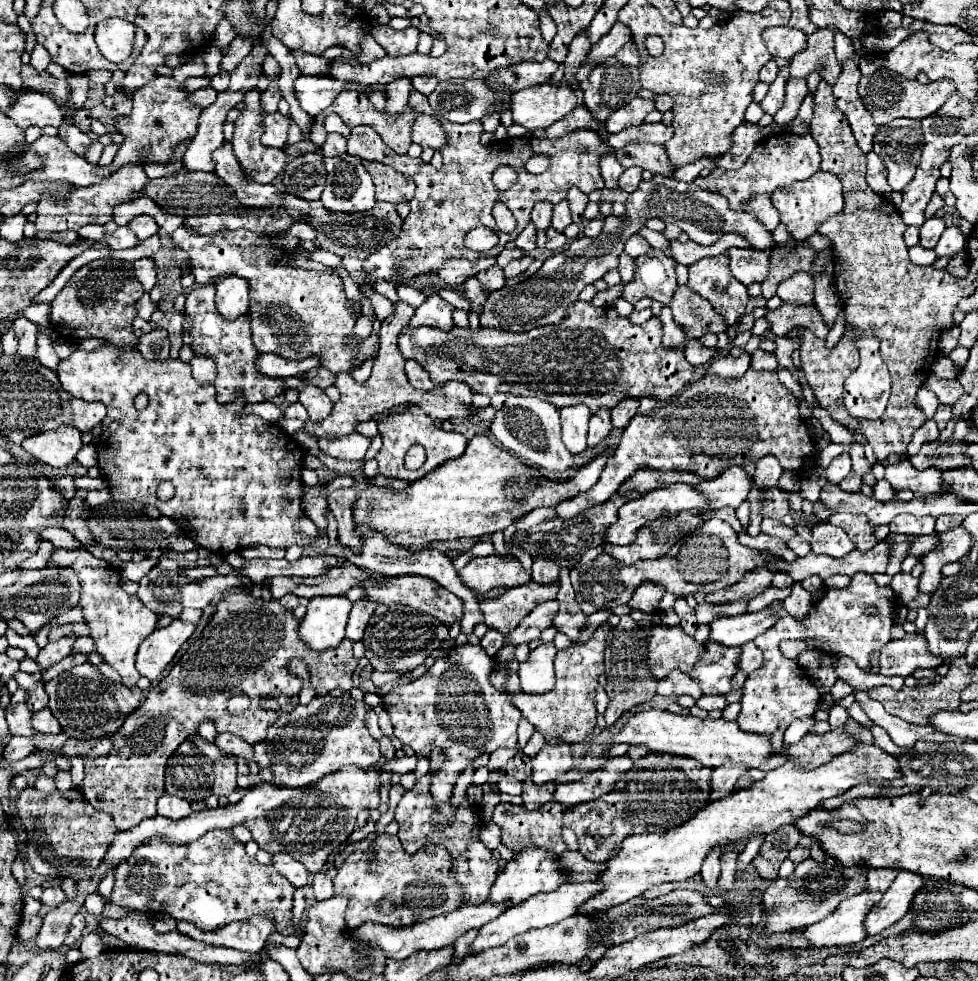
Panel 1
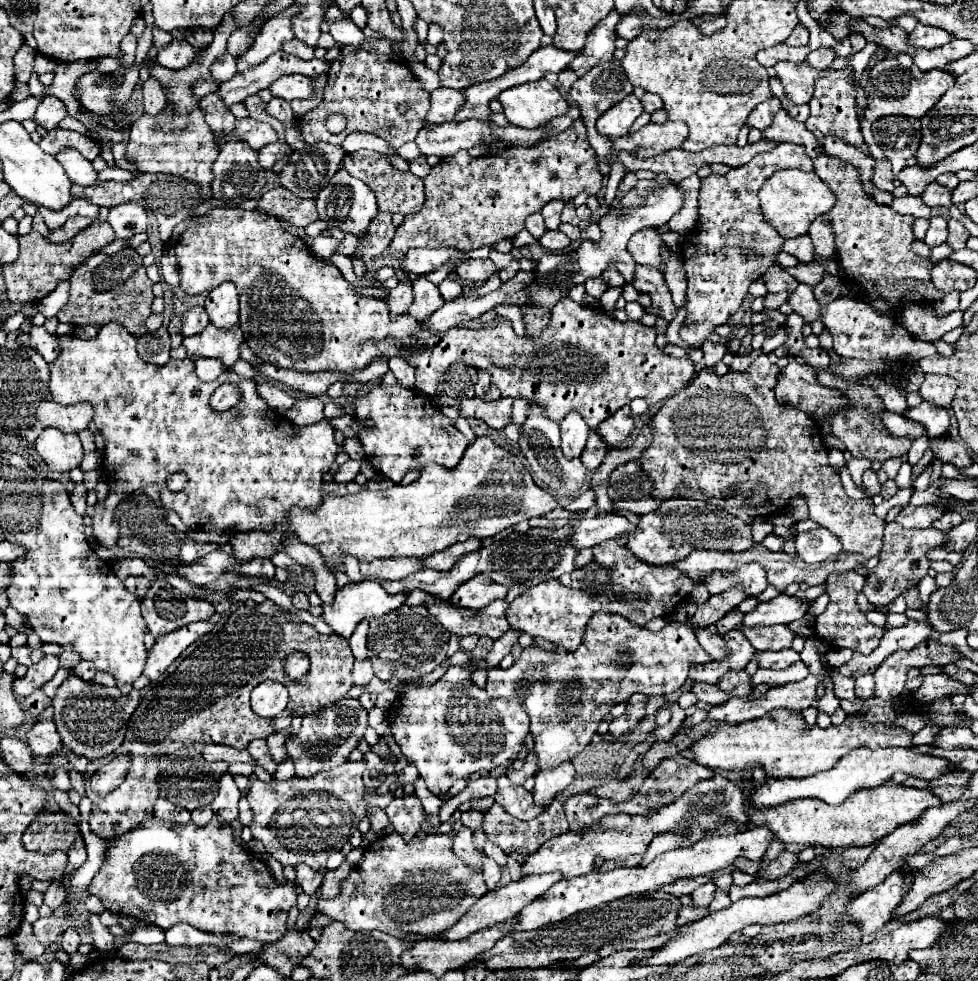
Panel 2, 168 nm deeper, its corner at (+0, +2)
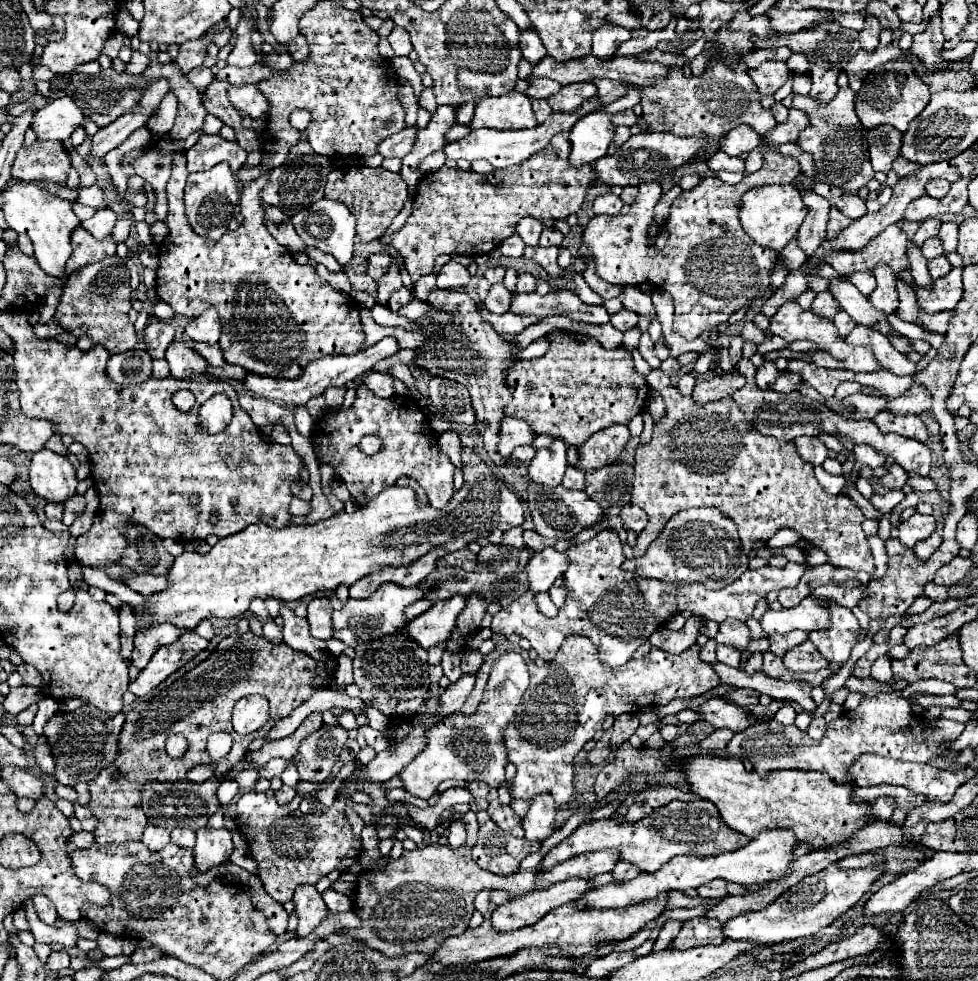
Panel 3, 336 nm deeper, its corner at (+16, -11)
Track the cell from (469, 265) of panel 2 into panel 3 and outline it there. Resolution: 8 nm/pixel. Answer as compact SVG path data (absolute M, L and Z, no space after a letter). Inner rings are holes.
M450 261L436 275L436 285L440 289L460 289L460 287L466 287L470 283L470 279L472 279L472 275L468 273L466 267Z

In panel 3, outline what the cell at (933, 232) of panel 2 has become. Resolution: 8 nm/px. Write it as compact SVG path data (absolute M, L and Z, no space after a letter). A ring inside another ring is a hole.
M928 237L924 241L924 245L922 245L922 255L926 259L934 259L934 257L942 255L942 243L940 243L940 239L938 237Z

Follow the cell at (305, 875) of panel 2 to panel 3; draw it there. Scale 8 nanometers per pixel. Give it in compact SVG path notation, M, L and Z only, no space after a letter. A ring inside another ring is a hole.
M300 885L300 889L296 889L296 895L292 897L292 903L296 907L294 913L300 919L298 929L296 929L296 935L300 935L300 937L304 937L312 929L316 929L328 913L328 907L322 901L322 897L314 885Z

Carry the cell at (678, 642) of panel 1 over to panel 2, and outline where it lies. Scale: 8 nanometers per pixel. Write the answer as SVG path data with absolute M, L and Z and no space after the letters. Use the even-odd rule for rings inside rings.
M596 612L590 622L586 624L582 644L576 652L548 652L536 644L528 646L522 650L522 654L516 658L514 666L508 670L502 668L492 668L488 670L488 682L486 682L486 692L488 696L500 696L508 698L514 694L516 686L516 670L514 668L536 668L536 684L532 684L526 694L524 694L524 708L526 714L530 716L530 734L534 736L536 744L536 762L538 770L546 768L556 768L562 762L572 762L590 742L592 736L598 730L598 724L608 716L608 708L620 702L628 702L632 694L640 692L646 696L658 694L658 696L668 696L676 692L686 680L688 680L688 670L694 664L706 664L712 658L704 652L700 642L696 640L694 632L682 624L682 622L668 622L658 634L650 630L636 628L634 624L628 624L626 618L610 612ZM620 654L628 654L628 660L620 660Z

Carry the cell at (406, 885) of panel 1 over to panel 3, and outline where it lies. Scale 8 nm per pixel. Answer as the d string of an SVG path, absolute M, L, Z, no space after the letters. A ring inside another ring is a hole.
M468 811L461 821L466 827L466 843L452 851L448 845L434 843L422 849L404 851L400 859L388 859L384 869L362 871L356 881L356 897L352 909L362 925L340 929L338 935L350 935L358 943L376 949L388 957L408 953L432 953L440 941L464 933L474 913L474 897L482 889L504 889L510 897L532 891L538 871L518 871L510 877L496 877L472 861L470 847L478 837L476 813Z

